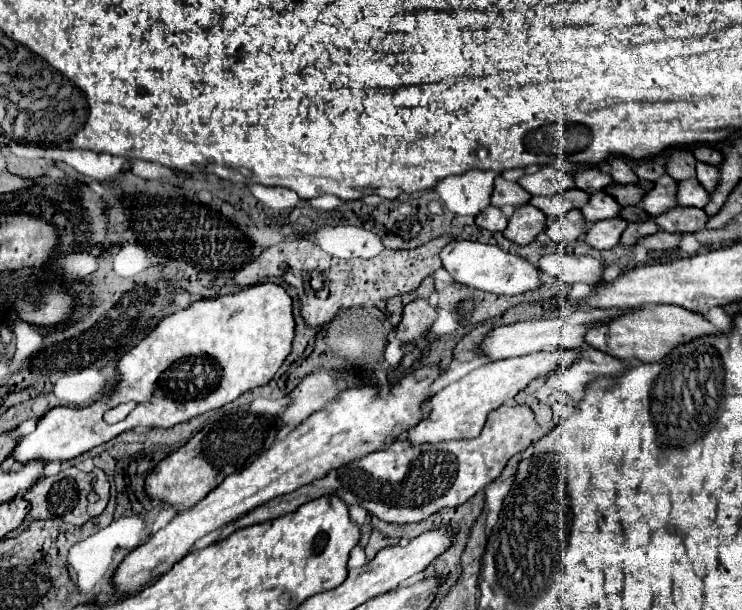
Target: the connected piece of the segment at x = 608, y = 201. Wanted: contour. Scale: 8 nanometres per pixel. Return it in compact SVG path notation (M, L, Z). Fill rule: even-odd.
M606 192L592 194L588 204L582 208L582 214L588 222L616 218L618 212L620 212L620 204L616 204L616 200L612 200L612 196L608 196Z

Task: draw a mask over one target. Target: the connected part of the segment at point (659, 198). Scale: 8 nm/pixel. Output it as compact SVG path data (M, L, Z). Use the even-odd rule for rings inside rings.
M664 174L664 176L654 184L652 192L648 192L648 196L644 196L644 200L642 200L644 210L646 210L652 218L656 218L656 216L660 216L662 212L668 212L668 210L676 208L676 206L678 206L678 202L676 202L676 190L678 190L678 184L676 184L668 174Z

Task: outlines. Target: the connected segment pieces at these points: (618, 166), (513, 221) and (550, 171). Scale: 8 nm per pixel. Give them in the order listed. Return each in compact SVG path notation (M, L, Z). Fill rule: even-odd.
M614 158L612 162L610 162L610 166L612 166L612 178L614 178L614 182L616 184L636 184L638 182L638 176L634 174L634 170L626 164L626 160L622 160L622 158Z
M526 204L524 208L516 208L514 216L508 222L508 228L504 230L504 236L514 244L530 244L540 232L546 230L546 222L548 218L538 208Z
M544 166L534 174L526 174L518 180L518 184L532 196L556 196L574 188L572 178L554 166Z

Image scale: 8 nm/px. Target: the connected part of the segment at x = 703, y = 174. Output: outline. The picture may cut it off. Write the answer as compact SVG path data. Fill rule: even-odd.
M698 162L696 164L696 172L698 172L698 182L706 188L706 192L714 192L714 188L718 186L718 180L720 180L720 172L716 166L710 166L710 164L704 164L704 162Z

